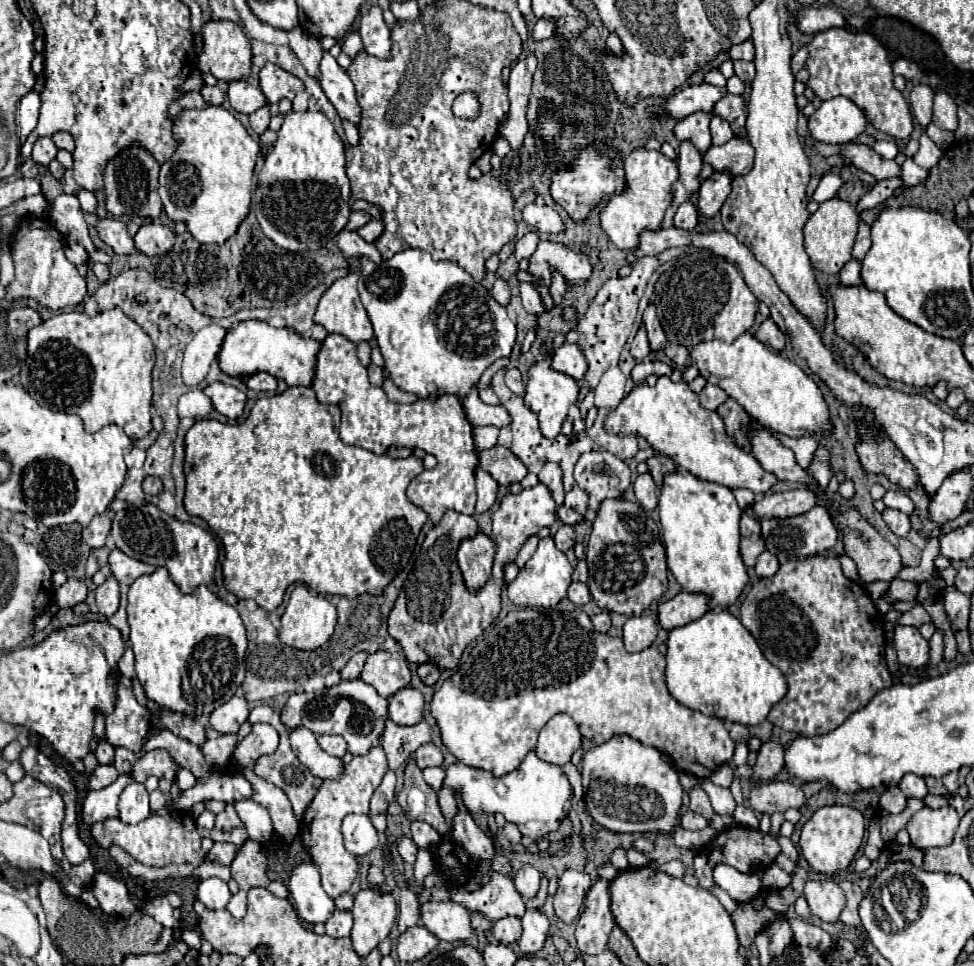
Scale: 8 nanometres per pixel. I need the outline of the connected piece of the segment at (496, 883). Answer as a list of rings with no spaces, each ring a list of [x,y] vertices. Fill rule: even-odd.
[[[491,873],[491,881],[479,891],[467,893],[457,889],[451,893],[451,897],[455,903],[465,905],[471,913],[481,913],[489,921],[497,921],[509,915],[525,915],[525,903],[513,885],[513,879],[499,873]]]

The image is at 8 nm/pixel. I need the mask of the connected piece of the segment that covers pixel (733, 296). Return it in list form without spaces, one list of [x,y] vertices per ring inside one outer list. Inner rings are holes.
[[[695,249],[683,255],[659,277],[655,293],[657,313],[667,339],[685,347],[693,347],[707,339],[733,343],[753,325],[757,313],[757,297],[745,285],[741,271],[727,259],[705,253],[705,249]]]

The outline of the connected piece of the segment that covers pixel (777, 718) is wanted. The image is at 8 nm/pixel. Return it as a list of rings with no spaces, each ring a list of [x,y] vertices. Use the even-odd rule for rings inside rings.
[[[813,555],[813,557],[807,557],[807,559],[793,559],[793,561],[783,563],[773,577],[759,579],[751,587],[751,591],[747,593],[747,597],[741,605],[741,617],[739,619],[741,619],[743,627],[757,639],[763,655],[775,667],[779,667],[783,671],[785,679],[787,679],[787,685],[789,685],[787,695],[771,709],[771,713],[767,717],[773,725],[777,725],[785,731],[795,731],[799,735],[825,735],[825,733],[833,731],[833,727],[839,727],[841,723],[845,723],[845,719],[849,719],[849,715],[853,715],[853,711],[859,711],[861,707],[865,707],[865,703],[869,703],[869,699],[873,699],[873,695],[877,695],[877,691],[883,691],[885,687],[893,685],[891,673],[889,673],[887,663],[885,663],[885,619],[879,613],[879,609],[875,609],[875,603],[871,601],[871,597],[867,595],[863,585],[859,585],[857,581],[851,581],[851,579],[847,579],[847,583],[845,583],[845,575],[841,571],[841,563],[839,563],[837,557]]]

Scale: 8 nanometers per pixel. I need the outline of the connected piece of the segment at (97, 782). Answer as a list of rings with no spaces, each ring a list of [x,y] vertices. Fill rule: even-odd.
[[[97,765],[97,769],[91,773],[89,787],[91,789],[103,789],[103,787],[111,785],[117,777],[119,777],[119,773],[117,773],[115,765]]]

